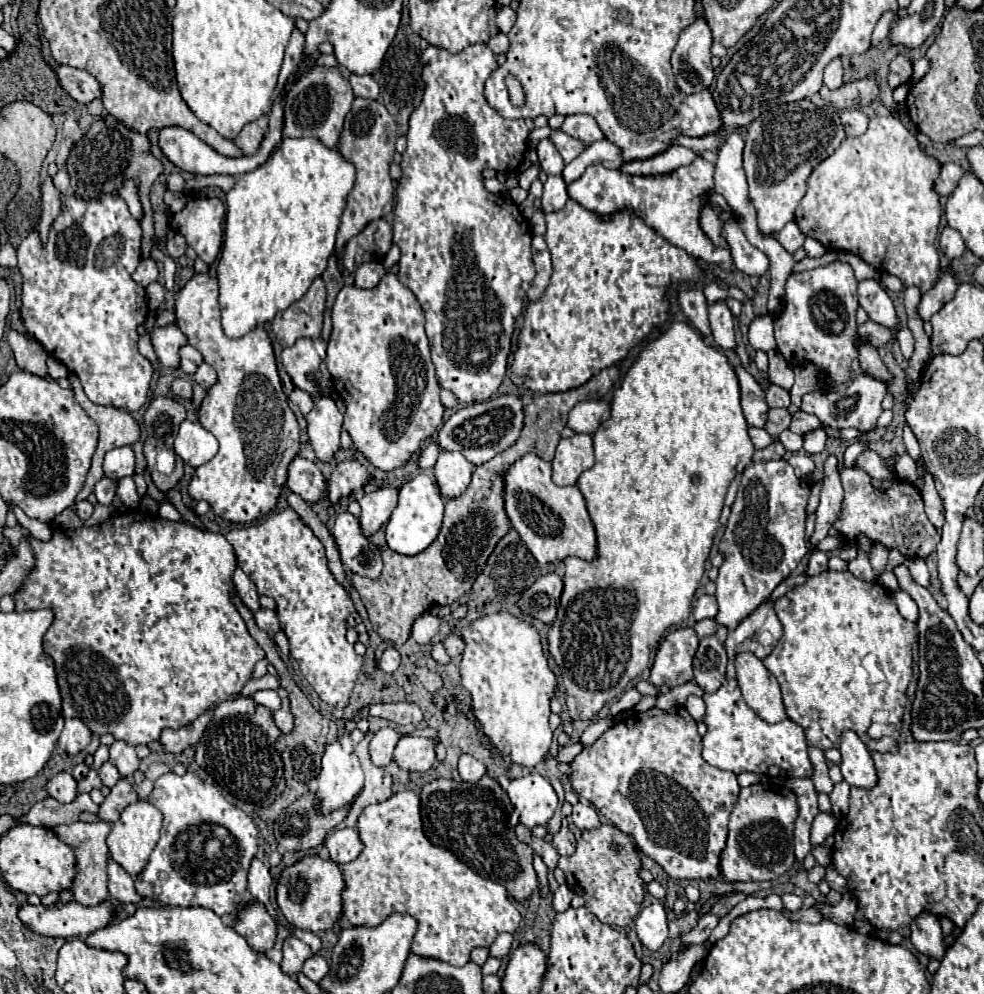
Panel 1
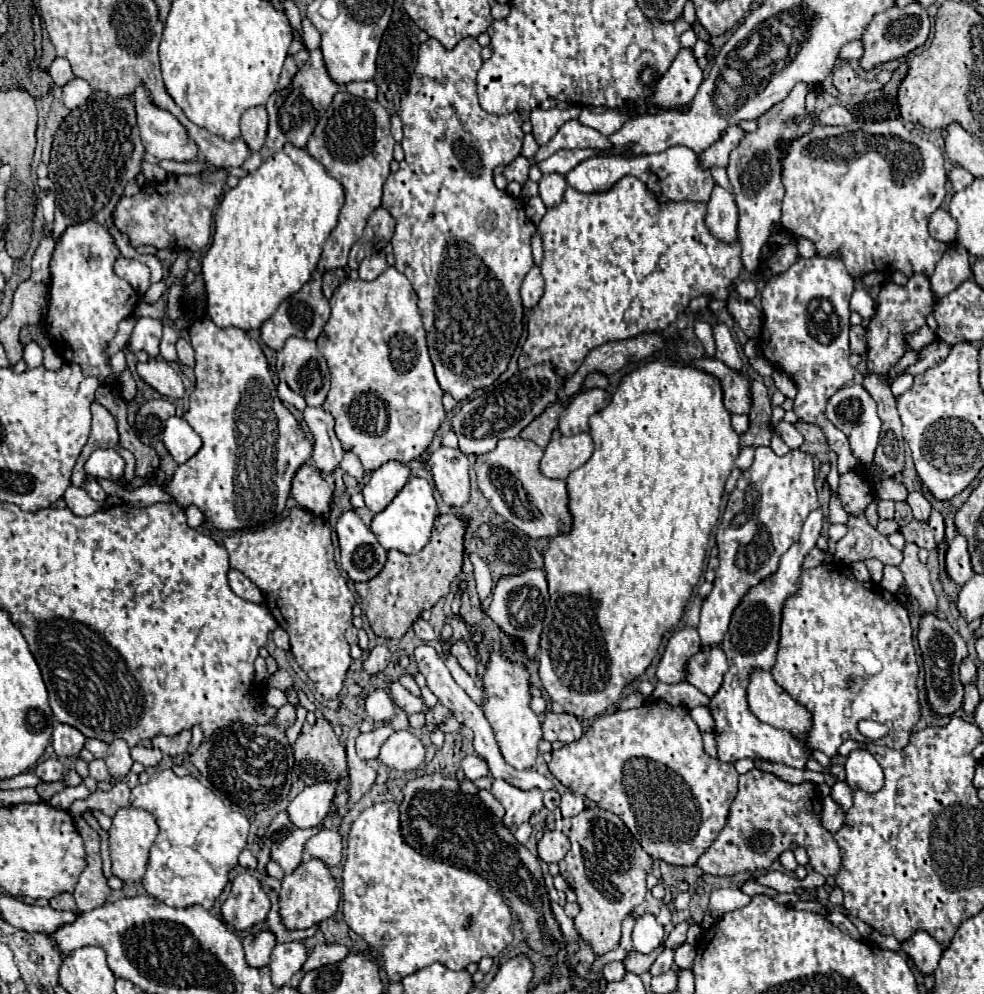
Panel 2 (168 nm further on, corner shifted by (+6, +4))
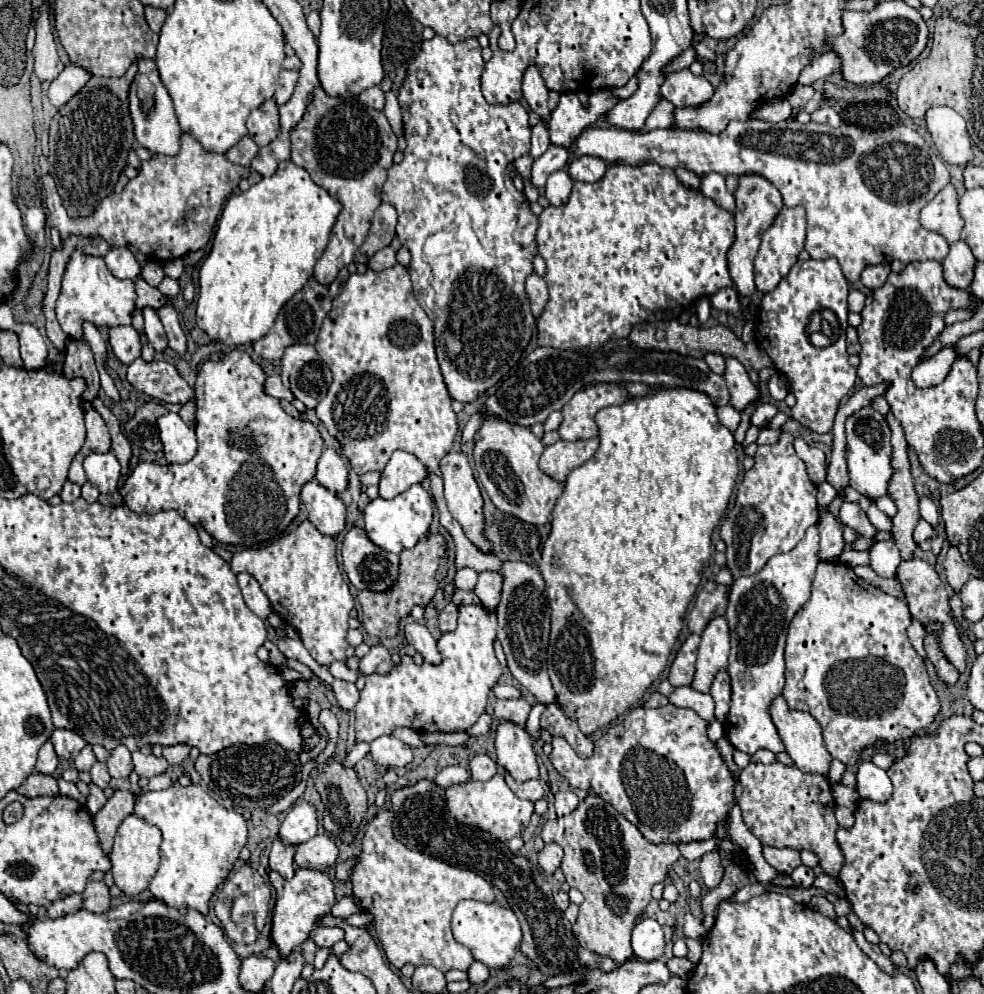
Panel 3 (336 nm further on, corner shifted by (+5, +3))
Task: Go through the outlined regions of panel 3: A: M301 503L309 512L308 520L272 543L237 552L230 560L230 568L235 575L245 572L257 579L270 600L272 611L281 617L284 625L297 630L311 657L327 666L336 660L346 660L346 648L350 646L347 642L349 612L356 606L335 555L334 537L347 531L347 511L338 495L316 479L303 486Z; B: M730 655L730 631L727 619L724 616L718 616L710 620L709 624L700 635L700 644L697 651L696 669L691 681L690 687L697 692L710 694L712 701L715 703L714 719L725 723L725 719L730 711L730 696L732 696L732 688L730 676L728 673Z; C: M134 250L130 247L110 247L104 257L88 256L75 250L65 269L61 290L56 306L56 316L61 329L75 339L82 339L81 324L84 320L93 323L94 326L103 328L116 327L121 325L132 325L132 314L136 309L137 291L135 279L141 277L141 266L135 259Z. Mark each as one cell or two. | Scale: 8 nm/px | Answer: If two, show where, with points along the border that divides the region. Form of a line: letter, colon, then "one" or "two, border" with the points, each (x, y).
A: two, border (308, 518), (322, 534), (333, 537)
B: two, border (727, 669), (721, 669), (714, 676), (714, 680), (709, 688), (710, 693)
C: two, border (104, 257), (104, 264), (114, 275), (118, 278), (134, 280)

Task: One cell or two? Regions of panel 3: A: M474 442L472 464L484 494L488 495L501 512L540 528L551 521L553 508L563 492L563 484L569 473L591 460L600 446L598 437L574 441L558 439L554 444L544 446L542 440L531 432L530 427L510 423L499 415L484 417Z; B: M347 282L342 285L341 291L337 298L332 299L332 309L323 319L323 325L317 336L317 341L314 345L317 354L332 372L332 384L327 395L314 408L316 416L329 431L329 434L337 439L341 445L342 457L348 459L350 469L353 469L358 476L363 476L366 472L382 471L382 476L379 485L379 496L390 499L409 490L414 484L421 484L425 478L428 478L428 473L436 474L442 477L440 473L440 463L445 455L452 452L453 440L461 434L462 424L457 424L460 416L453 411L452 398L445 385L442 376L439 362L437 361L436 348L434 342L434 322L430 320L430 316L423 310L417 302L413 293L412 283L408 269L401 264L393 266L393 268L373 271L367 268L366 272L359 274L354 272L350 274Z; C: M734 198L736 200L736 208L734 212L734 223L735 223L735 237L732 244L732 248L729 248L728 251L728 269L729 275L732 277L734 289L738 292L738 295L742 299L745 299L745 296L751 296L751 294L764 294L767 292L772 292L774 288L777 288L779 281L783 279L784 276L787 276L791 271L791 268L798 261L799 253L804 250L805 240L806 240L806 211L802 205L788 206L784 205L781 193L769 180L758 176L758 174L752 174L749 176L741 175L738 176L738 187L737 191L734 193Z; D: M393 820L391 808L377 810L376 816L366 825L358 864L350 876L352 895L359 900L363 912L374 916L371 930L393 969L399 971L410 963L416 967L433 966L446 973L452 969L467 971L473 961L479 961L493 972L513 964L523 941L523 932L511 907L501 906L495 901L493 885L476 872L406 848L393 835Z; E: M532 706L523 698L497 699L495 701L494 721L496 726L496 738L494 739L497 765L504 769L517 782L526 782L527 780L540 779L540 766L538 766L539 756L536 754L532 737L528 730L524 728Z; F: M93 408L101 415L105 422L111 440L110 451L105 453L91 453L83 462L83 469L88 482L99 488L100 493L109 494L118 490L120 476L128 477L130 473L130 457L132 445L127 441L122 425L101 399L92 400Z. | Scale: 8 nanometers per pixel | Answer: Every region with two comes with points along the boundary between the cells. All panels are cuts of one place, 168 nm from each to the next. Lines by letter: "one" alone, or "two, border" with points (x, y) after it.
A: two, border (546, 446), (537, 465), (562, 484)
B: two, border (382, 470), (389, 457), (397, 449), (405, 449), (410, 451), (425, 466), (428, 472)
C: two, border (784, 205), (760, 237), (753, 263), (753, 278), (757, 293)
D: two, border (494, 901), (466, 898), (452, 910), (451, 933), (470, 951), (474, 960)
E: two, border (496, 722), (511, 720), (523, 727)
F: two, border (109, 451), (116, 457), (123, 475)

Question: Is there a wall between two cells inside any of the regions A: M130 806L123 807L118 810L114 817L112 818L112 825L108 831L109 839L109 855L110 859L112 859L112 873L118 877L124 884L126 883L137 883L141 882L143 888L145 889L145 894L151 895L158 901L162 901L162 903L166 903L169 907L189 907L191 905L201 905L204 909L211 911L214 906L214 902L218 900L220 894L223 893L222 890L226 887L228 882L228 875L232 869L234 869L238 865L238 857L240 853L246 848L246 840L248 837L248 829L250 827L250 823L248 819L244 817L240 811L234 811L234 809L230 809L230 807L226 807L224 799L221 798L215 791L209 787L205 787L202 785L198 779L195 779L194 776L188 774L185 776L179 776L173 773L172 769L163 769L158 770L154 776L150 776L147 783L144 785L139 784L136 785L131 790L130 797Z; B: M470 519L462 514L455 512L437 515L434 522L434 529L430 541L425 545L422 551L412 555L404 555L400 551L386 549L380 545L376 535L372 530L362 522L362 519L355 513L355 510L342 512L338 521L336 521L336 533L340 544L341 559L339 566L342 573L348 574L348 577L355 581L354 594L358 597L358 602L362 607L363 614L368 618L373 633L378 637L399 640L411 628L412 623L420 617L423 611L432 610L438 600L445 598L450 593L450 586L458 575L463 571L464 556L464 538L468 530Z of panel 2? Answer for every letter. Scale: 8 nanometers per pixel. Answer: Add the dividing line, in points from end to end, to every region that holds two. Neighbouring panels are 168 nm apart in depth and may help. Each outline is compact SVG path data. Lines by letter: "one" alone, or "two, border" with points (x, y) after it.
A: two, border (131, 804), (147, 810), (155, 820), (158, 828), (158, 833), (148, 852), (141, 881)
B: two, border (387, 552), (385, 554), (386, 560), (378, 574), (368, 580), (356, 582)

